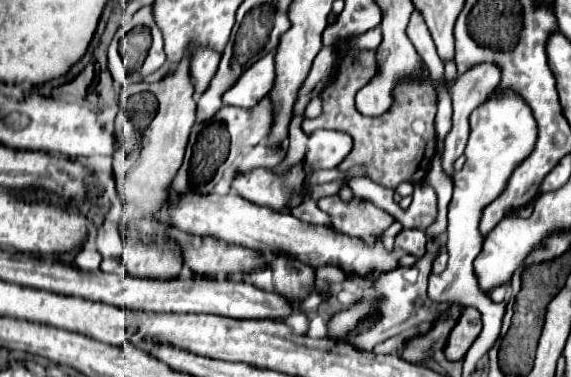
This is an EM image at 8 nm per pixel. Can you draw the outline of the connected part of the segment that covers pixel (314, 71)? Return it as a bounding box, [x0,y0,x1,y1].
[294,47,334,115]

